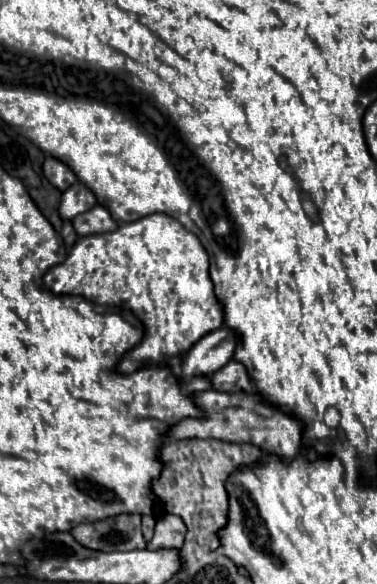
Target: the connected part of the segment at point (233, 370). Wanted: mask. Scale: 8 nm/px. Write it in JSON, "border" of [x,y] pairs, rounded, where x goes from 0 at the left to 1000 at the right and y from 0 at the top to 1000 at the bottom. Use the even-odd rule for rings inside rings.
{"border":[[[626,615],[605,618],[605,625],[594,632],[562,639],[557,649],[562,649],[562,666],[573,666],[573,670],[658,670],[658,673],[668,673],[679,666],[653,628]]]}

